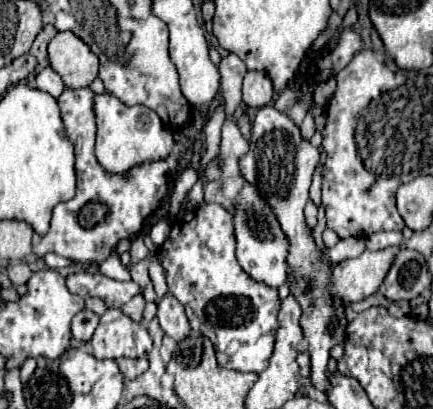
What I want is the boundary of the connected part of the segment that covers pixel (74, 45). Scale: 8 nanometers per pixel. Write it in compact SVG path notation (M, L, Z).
M59 32L49 42L49 64L67 88L87 88L97 78L99 60L73 32Z

